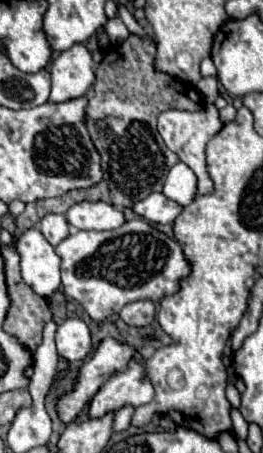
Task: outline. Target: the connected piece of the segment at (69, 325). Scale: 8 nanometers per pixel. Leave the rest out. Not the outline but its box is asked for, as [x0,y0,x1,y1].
[55,318,93,362]

